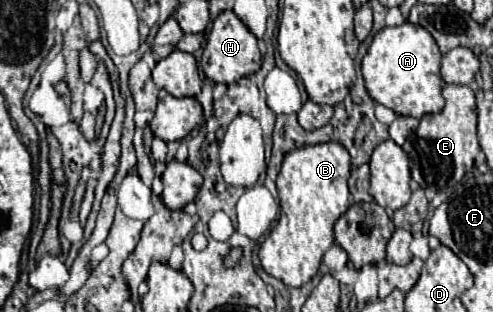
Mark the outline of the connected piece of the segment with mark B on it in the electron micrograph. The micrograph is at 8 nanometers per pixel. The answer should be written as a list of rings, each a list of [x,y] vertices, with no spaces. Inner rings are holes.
[[[340,142],[306,144],[284,156],[276,180],[280,218],[258,252],[262,268],[270,276],[298,288],[318,272],[324,252],[334,244],[334,222],[350,206],[348,178],[350,154]]]

